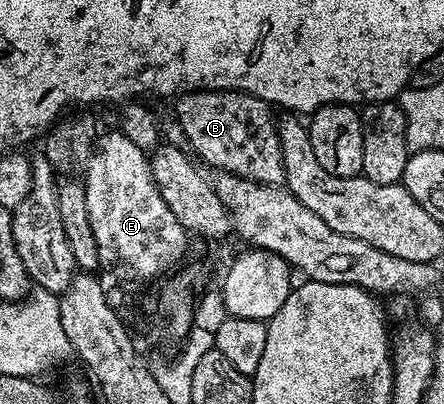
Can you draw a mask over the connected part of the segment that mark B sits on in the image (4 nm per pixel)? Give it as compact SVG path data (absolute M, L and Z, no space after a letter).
M193 91L180 94L174 103L175 115L179 118L177 127L183 133L186 146L208 168L210 168L209 166L219 167L215 169L268 185L279 185L284 182L279 125L272 104L266 103L261 97L253 97L244 91Z

